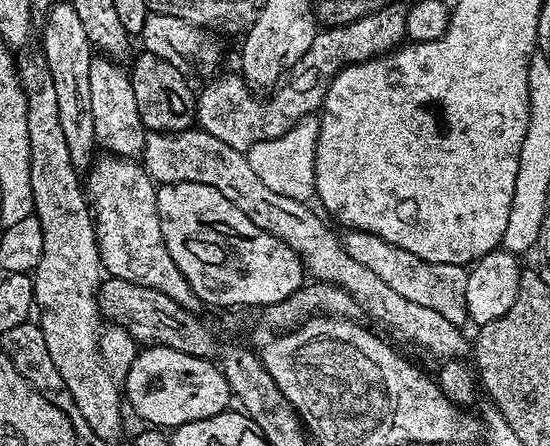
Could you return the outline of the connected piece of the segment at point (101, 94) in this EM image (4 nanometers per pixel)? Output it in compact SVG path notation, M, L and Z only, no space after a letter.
M102 54L96 55L89 66L89 102L95 138L100 149L113 156L139 158L148 133L137 110L137 97L133 94L131 77L122 63Z

